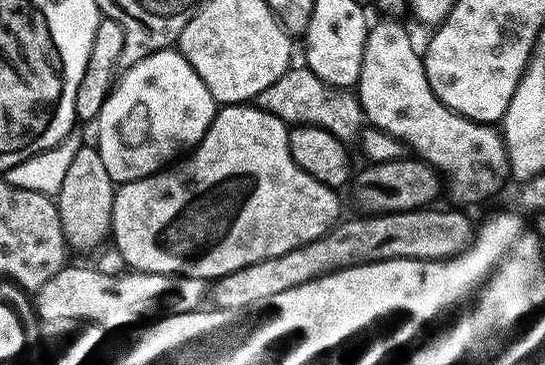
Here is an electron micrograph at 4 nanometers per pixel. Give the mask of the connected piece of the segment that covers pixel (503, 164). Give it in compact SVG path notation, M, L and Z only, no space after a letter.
M387 16L382 19L384 22L379 22L370 27L367 32L367 39L365 40L365 56L361 60L361 76L359 77L359 85L357 87L357 97L361 108L363 109L364 119L370 125L381 128L381 132L389 132L389 136L393 136L397 140L403 142L404 147L412 155L418 156L423 159L424 162L428 162L431 167L438 170L440 175L445 179L445 190L451 193L451 198L460 207L468 207L469 202L479 202L485 198L491 198L499 189L502 188L506 182L509 182L511 178L511 165L509 164L509 156L507 155L507 146L503 143L503 135L494 125L488 124L486 122L475 122L472 118L466 118L461 116L457 112L453 112L443 101L436 96L433 92L433 88L429 84L427 79L427 73L423 67L423 55L417 49L415 51L415 46L411 43L411 34L402 26L401 23L397 22L394 17Z

